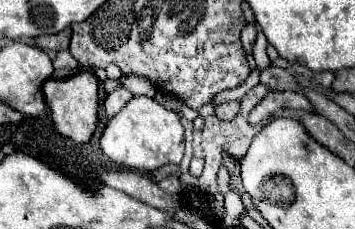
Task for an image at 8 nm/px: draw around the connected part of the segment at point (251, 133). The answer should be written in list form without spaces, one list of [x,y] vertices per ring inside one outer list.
[[[257,85],[255,89],[251,89],[243,101],[241,101],[241,109],[237,113],[235,119],[231,121],[223,121],[215,115],[209,115],[205,119],[205,127],[203,127],[203,149],[205,149],[205,169],[203,169],[203,175],[199,177],[199,189],[203,189],[205,193],[217,193],[217,169],[221,165],[221,153],[227,153],[235,159],[241,159],[245,155],[245,151],[249,149],[253,137],[259,133],[259,127],[253,127],[247,123],[247,117],[251,113],[251,109],[269,93],[269,89],[265,85]]]

